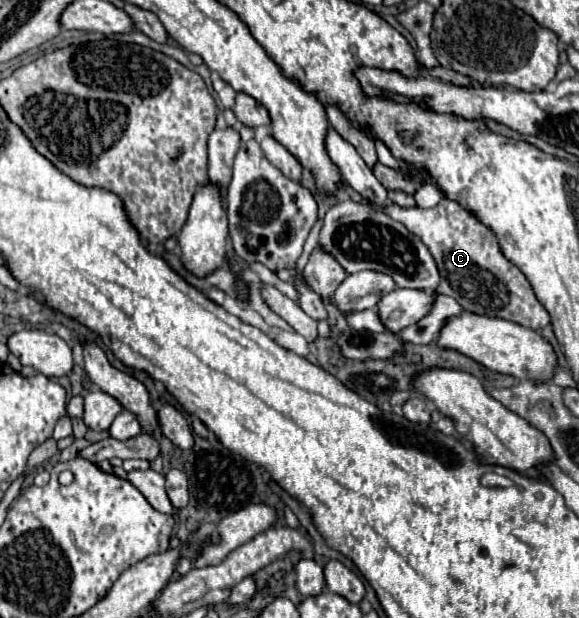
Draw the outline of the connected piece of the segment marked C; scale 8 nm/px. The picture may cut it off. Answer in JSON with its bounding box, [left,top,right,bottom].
[385,198,549,330]

